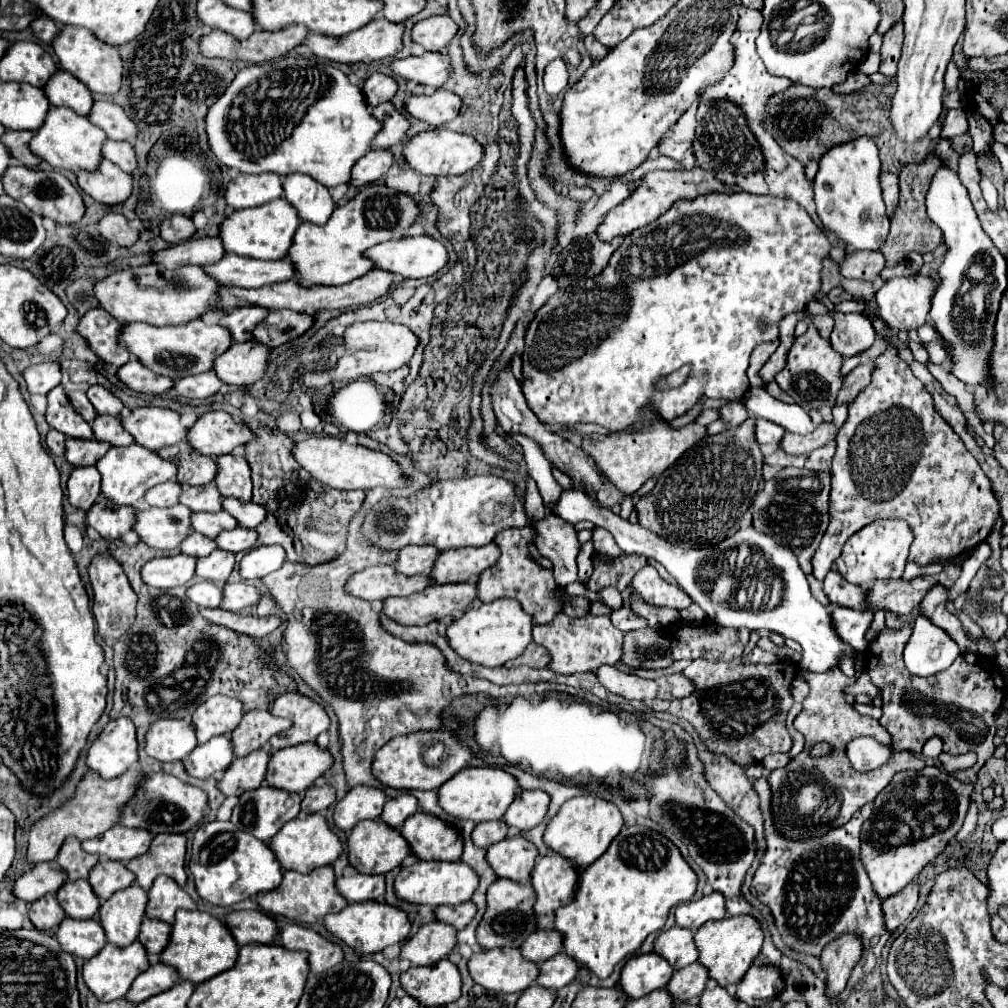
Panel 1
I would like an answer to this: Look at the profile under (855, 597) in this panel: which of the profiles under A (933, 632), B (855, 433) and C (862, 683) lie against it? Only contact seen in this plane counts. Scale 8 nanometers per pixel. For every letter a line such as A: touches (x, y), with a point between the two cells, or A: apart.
A: apart
B: touches (827, 573)
C: apart

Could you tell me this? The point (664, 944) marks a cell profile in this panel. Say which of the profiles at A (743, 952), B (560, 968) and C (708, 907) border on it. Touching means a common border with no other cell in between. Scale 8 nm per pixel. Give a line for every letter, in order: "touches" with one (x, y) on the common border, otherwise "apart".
A: touches (696, 946)
B: apart
C: touches (685, 927)

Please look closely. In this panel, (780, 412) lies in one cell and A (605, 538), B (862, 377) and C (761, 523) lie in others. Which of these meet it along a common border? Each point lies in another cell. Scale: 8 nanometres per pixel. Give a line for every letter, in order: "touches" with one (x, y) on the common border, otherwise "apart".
A: apart
B: apart
C: apart

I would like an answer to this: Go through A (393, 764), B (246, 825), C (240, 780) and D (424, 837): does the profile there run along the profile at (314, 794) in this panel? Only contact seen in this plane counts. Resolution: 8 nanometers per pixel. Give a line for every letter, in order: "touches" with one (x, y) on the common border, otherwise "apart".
A: apart
B: touches (301, 803)
C: apart
D: apart

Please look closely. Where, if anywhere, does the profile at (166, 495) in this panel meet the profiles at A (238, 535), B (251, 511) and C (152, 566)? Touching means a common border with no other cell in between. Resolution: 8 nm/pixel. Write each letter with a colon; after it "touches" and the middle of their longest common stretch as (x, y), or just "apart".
A: apart
B: apart
C: apart

